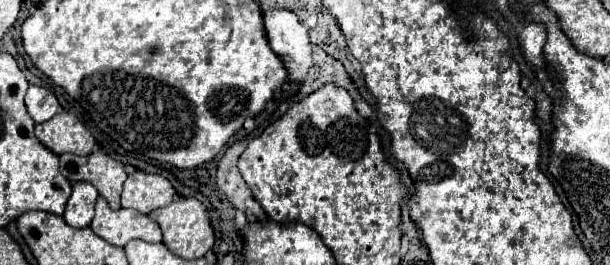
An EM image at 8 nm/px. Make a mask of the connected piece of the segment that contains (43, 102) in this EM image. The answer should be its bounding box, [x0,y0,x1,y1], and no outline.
[25,85,59,123]

